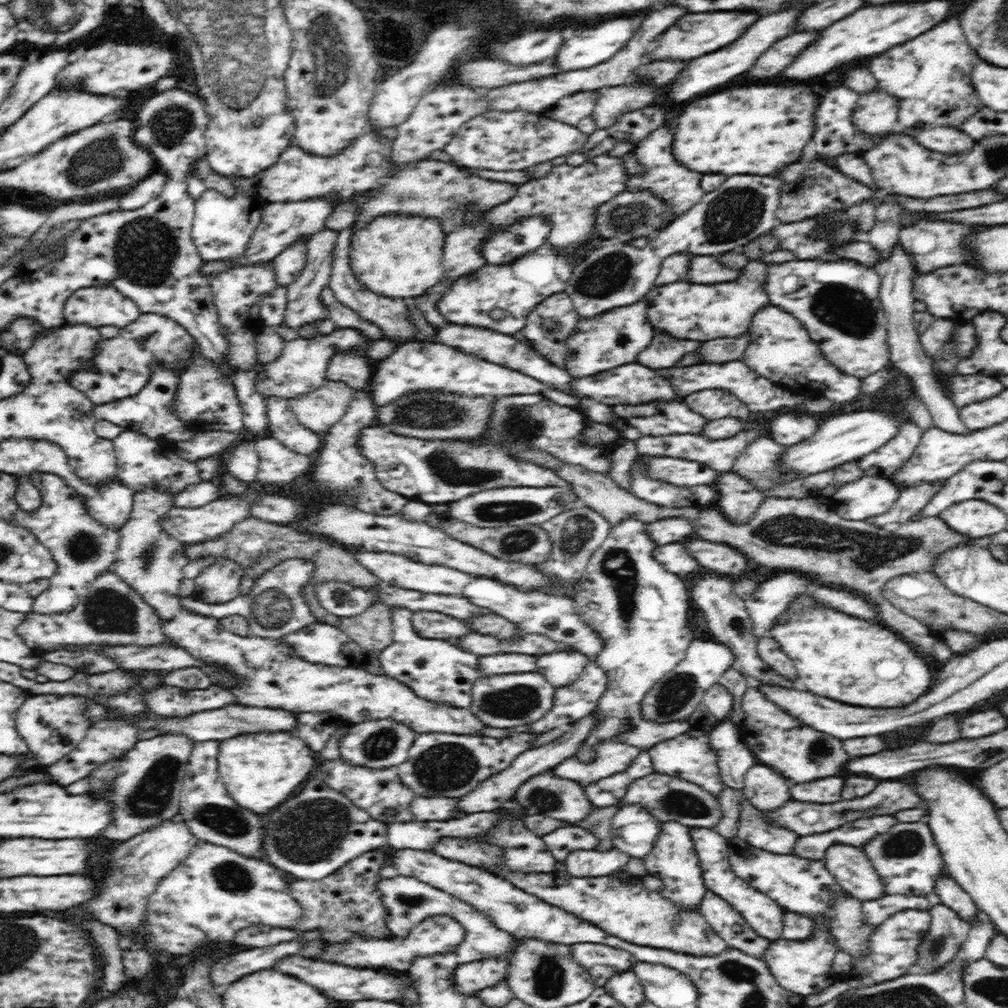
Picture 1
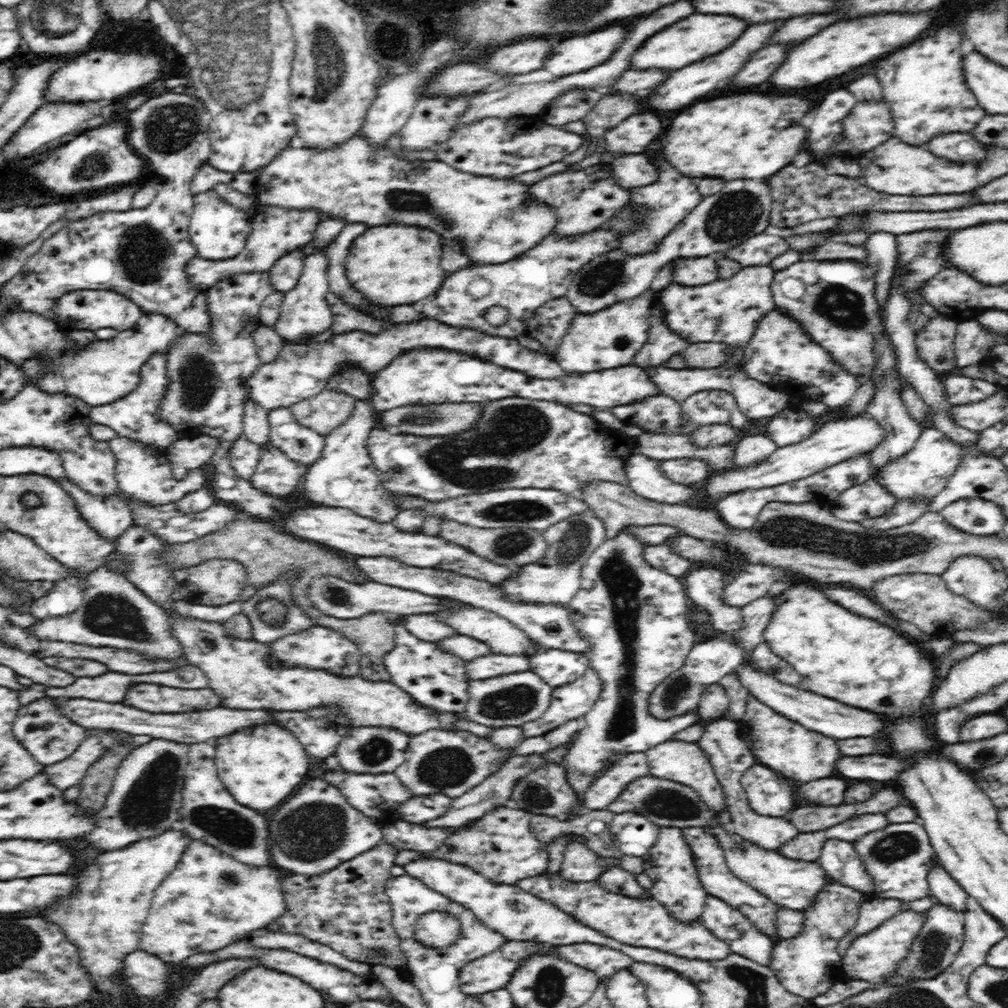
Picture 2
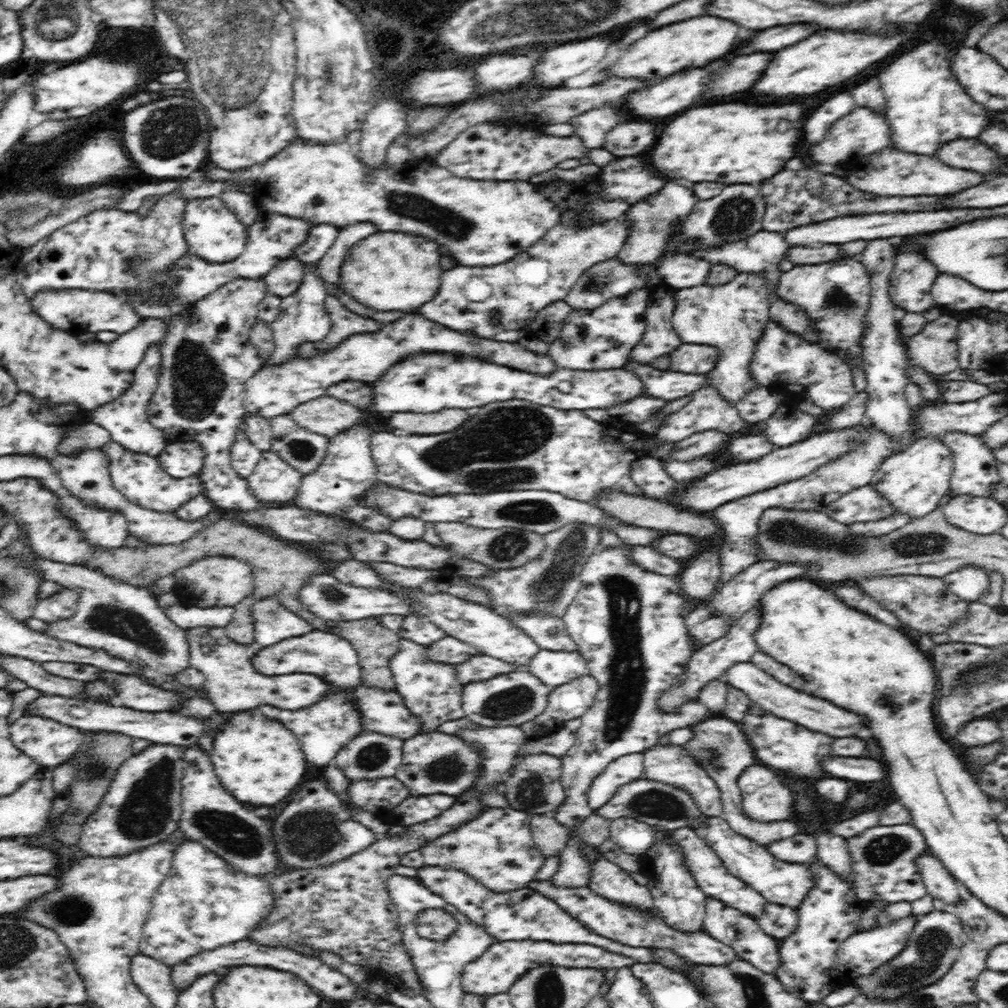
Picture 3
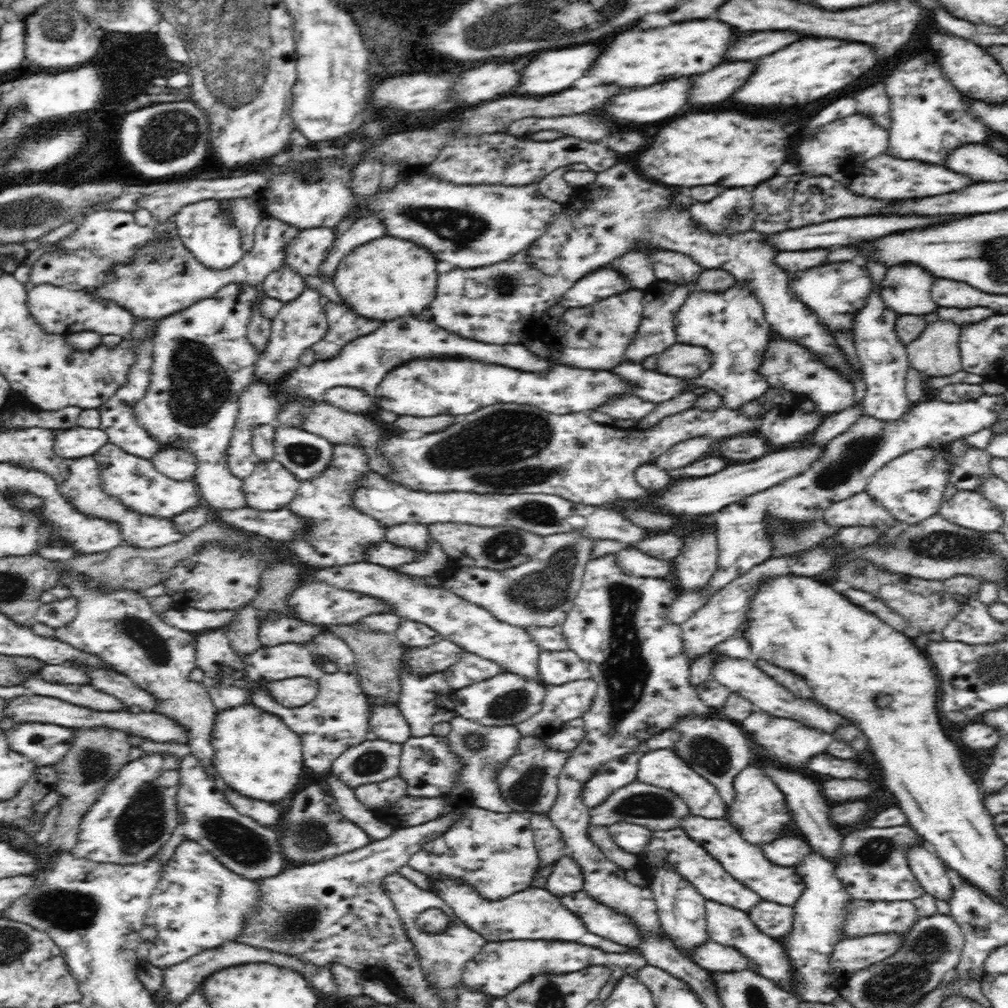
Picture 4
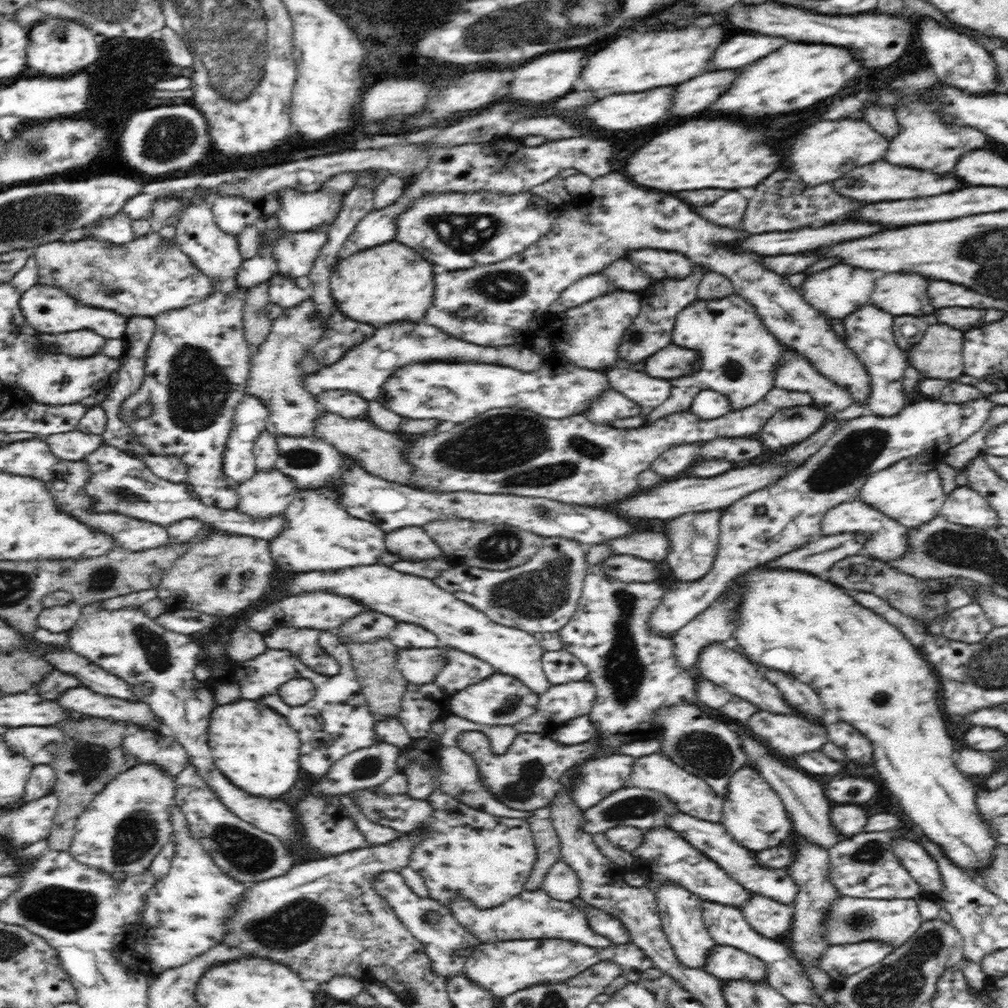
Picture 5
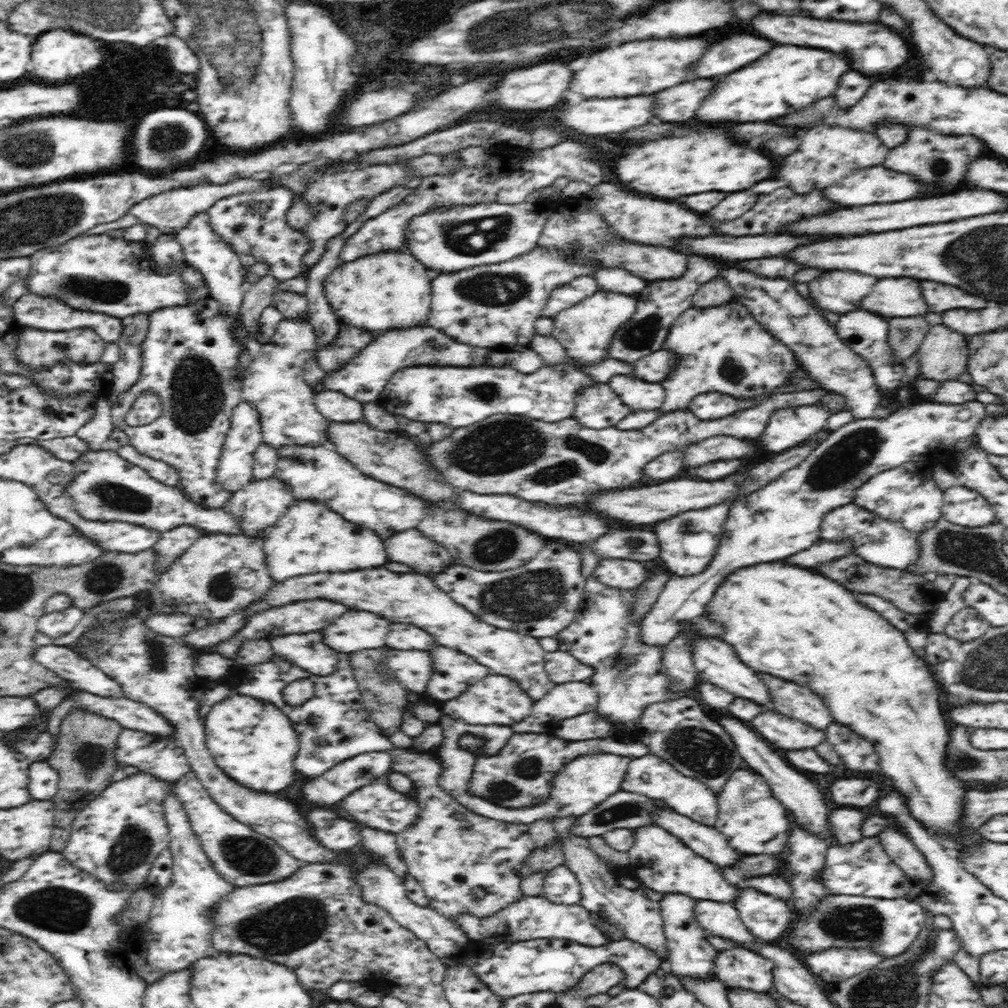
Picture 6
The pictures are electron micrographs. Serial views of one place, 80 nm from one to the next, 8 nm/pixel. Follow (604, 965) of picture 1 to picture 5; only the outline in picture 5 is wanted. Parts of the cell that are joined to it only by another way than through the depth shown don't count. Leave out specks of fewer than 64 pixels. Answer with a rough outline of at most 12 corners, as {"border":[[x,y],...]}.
{"border":[[480,943],[470,981],[496,998],[566,982],[602,960],[638,982],[653,967],[636,944]]}

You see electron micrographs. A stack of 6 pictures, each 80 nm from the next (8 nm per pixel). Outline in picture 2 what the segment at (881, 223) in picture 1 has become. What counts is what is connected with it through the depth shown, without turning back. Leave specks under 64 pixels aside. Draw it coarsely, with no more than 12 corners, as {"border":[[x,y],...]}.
{"border":[[872,234],[866,242],[866,264],[874,272],[877,314],[884,304],[896,266],[896,236]]}

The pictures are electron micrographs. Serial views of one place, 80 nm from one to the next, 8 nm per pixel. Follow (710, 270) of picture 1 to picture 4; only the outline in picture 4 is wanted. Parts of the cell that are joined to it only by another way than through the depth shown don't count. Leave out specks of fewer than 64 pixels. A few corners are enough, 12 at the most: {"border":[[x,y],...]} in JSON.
{"border":[[680,252],[649,256],[654,274],[676,284],[692,283],[704,270]]}

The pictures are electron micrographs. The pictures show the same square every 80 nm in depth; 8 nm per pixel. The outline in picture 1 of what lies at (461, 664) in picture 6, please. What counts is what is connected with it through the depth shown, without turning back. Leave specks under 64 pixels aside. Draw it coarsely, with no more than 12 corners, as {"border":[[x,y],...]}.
{"border":[[521,653],[479,658],[482,677],[534,672],[536,657]]}

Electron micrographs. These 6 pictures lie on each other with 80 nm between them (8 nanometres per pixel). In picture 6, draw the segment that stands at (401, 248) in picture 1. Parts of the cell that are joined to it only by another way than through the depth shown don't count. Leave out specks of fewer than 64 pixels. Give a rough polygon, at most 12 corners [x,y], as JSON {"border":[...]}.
{"border":[[406,249],[340,263],[324,284],[340,323],[426,324],[428,269]]}

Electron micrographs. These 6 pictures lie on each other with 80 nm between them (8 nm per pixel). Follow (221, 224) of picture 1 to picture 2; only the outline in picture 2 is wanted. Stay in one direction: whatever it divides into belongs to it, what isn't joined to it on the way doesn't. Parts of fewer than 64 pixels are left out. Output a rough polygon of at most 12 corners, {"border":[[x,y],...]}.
{"border":[[214,190],[194,195],[189,239],[206,260],[246,246],[253,221]]}

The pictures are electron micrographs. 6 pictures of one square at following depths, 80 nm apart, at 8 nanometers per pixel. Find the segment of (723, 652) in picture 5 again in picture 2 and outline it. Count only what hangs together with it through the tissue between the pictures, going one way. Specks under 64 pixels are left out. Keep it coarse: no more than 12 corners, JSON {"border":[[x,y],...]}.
{"border":[[754,669],[734,674],[766,706],[824,736],[886,728],[874,712],[798,690]]}

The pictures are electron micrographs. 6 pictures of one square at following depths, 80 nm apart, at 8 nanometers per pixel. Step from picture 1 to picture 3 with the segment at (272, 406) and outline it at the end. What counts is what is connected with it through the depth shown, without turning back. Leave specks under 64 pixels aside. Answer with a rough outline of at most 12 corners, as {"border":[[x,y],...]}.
{"border":[[269,415],[271,451],[302,476],[326,456],[329,438]]}

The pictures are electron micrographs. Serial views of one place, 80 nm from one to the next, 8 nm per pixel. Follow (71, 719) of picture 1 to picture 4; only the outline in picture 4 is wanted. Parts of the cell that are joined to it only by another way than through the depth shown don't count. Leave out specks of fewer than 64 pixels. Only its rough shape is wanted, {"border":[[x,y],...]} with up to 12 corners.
{"border":[[18,722],[5,731],[10,749],[38,767],[72,750],[73,729]]}

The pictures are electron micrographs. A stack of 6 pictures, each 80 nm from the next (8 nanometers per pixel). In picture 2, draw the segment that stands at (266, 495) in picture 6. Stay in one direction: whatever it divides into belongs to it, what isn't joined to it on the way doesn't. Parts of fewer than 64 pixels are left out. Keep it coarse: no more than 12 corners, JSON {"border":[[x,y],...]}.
{"border":[[268,442],[249,481],[264,494],[287,497],[308,465]]}

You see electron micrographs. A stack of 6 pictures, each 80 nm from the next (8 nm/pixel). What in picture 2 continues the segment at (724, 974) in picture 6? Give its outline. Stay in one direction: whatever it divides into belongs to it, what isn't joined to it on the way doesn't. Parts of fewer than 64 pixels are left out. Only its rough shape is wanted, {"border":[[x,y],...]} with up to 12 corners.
{"border":[[542,873],[517,885],[630,946],[722,960],[729,944],[700,918],[597,880]]}

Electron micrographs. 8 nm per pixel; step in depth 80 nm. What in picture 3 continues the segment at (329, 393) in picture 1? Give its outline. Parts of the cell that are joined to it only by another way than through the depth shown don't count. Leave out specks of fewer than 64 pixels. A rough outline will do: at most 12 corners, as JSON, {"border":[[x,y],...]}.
{"border":[[327,394],[299,404],[294,423],[329,439],[365,420]]}

